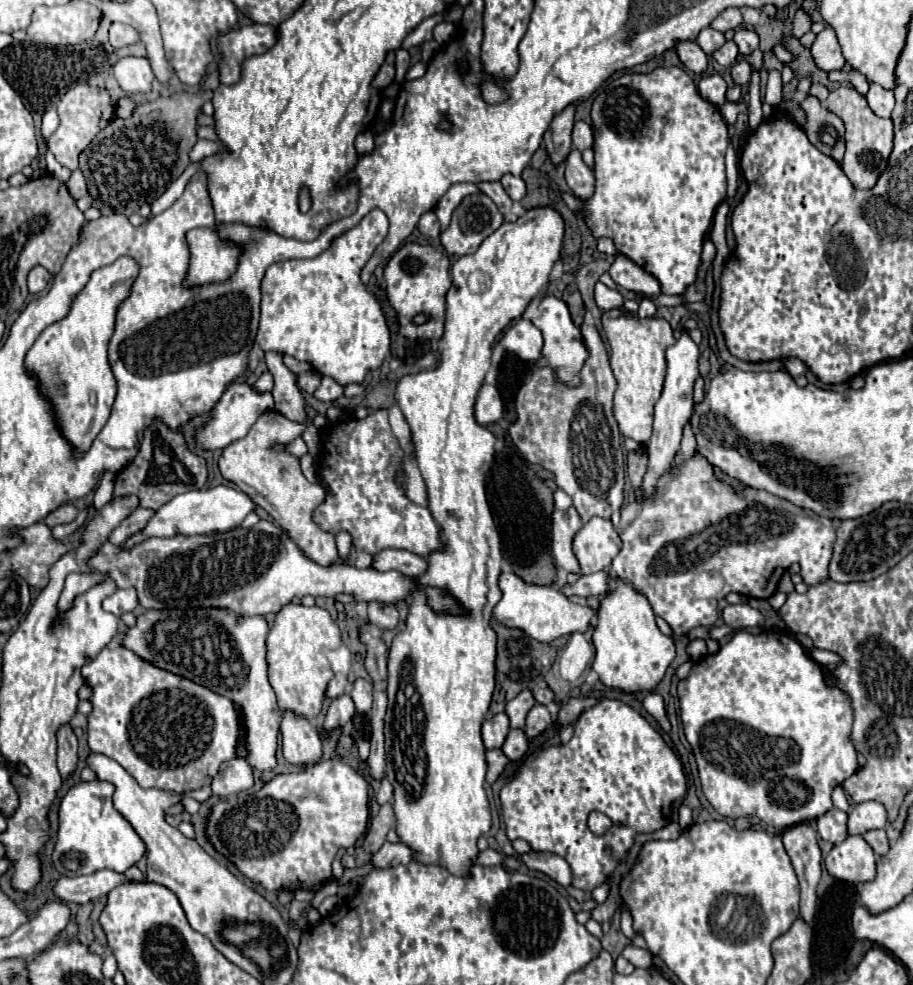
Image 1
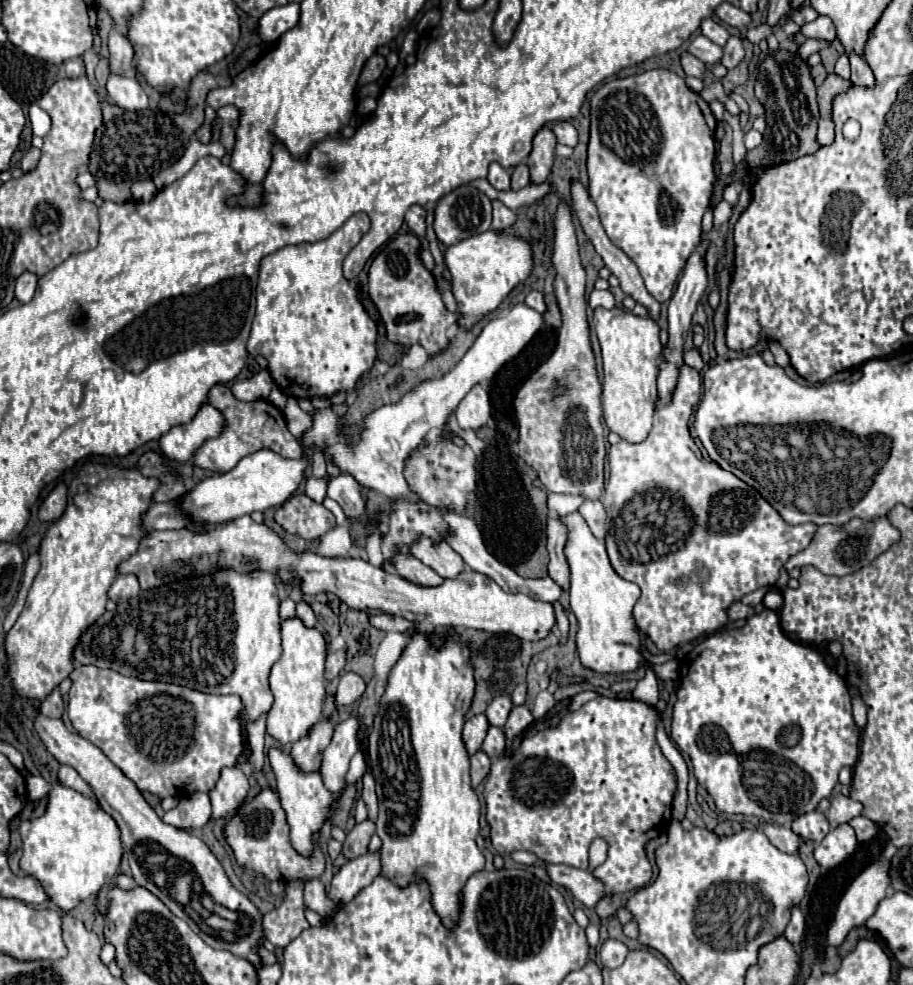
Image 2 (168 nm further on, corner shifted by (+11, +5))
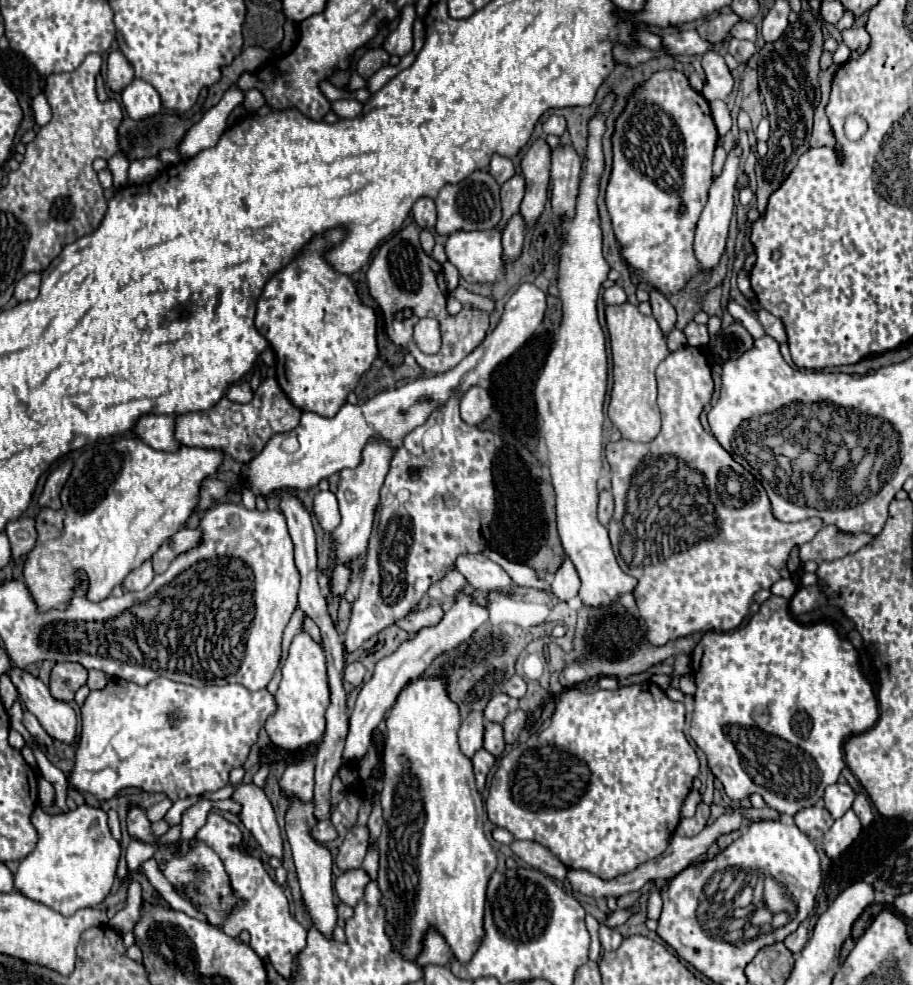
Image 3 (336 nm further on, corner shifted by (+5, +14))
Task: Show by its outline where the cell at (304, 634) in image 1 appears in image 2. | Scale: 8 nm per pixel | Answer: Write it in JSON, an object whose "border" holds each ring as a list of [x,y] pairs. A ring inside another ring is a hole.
{"border":[[[300,617],[282,619],[282,655],[272,665],[270,671],[270,689],[274,693],[274,705],[268,713],[266,731],[278,739],[282,745],[292,745],[308,733],[308,729],[322,717],[324,705],[324,661],[326,661],[326,643],[322,629],[306,627]]]}

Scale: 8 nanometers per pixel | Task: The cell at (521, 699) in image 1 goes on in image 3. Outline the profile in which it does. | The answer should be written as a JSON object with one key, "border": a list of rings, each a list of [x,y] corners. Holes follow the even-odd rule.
{"border":[[[496,694],[488,706],[484,708],[484,718],[488,722],[496,722],[496,724],[502,724],[504,718],[508,716],[508,696],[506,694]]]}

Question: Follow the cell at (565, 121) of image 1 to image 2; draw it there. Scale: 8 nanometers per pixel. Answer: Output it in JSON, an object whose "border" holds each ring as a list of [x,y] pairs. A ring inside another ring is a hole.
{"border":[[[542,127],[534,137],[534,147],[528,157],[530,167],[530,181],[532,183],[544,183],[550,175],[552,161],[554,161],[554,149],[556,149],[556,135],[552,135],[550,127]]]}

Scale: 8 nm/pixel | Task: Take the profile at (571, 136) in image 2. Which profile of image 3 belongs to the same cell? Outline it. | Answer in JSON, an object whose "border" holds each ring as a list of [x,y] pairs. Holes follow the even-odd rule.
{"border":[[[550,116],[544,124],[544,134],[554,134],[554,136],[562,136],[566,130],[566,120],[562,116]]]}

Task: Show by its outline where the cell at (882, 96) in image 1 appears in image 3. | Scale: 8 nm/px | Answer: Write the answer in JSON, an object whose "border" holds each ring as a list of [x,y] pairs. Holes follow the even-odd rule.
{"border":[[[856,24],[848,30],[842,30],[842,42],[850,48],[850,50],[856,50],[856,52],[866,52],[868,46],[870,46],[870,34],[866,32],[864,24]]]}

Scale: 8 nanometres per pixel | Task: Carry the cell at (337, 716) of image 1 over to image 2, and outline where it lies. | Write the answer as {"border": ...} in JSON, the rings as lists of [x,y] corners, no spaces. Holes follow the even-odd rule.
{"border":[[[320,719],[316,727],[312,727],[312,735],[306,735],[304,739],[298,739],[292,743],[292,757],[294,763],[304,769],[304,771],[318,771],[320,769],[320,759],[322,751],[328,747],[332,739],[332,731],[336,727],[336,719]]]}

